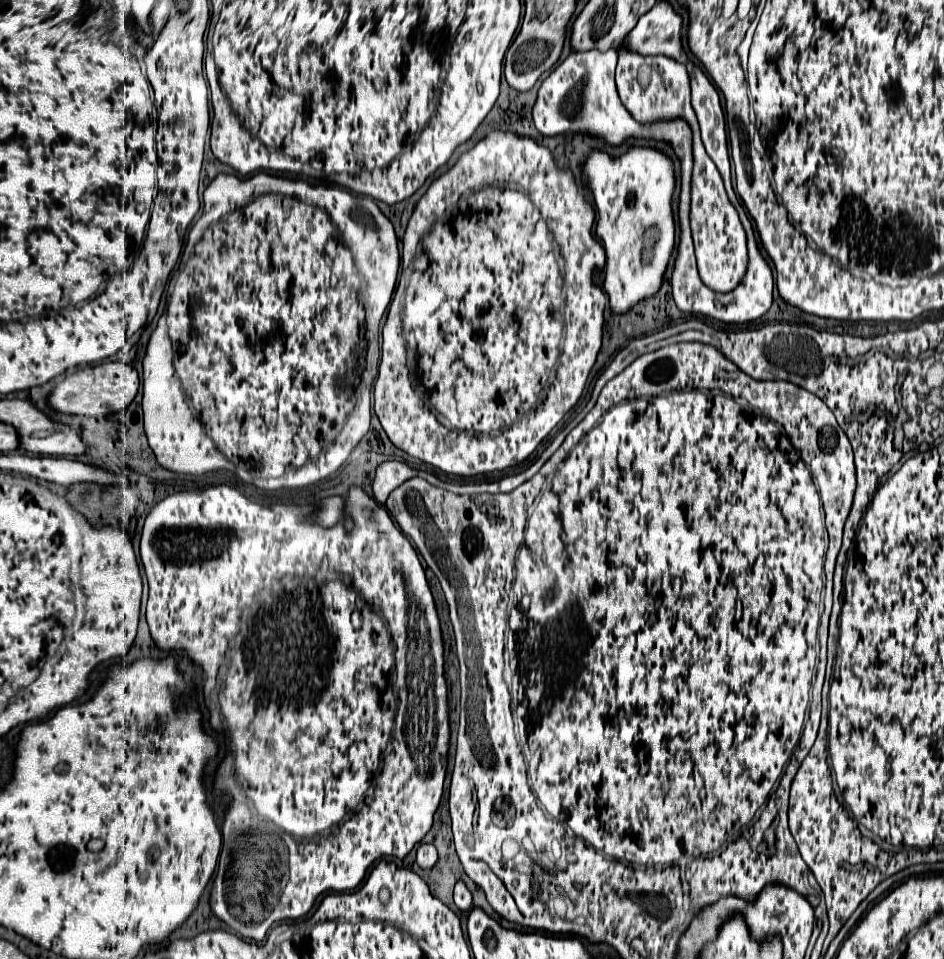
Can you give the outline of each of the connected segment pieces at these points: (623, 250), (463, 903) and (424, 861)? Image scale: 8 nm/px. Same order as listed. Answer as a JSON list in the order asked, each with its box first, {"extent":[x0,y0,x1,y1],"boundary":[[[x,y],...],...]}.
[{"extent":[584,148,674,314],"boundary":[[[632,148],[628,154],[620,156],[618,160],[612,160],[606,152],[593,150],[588,156],[588,162],[584,166],[584,182],[590,186],[598,210],[598,224],[596,224],[596,234],[604,244],[604,250],[608,254],[606,268],[602,272],[604,276],[604,290],[610,296],[610,308],[614,314],[624,314],[628,312],[638,300],[644,300],[652,294],[658,292],[662,284],[662,274],[668,266],[672,248],[674,248],[674,220],[670,220],[670,201],[663,202],[662,197],[658,197],[662,192],[656,189],[658,186],[658,176],[662,180],[662,188],[666,186],[668,172],[670,172],[670,198],[674,192],[674,168],[668,156],[662,152],[654,154],[632,154]]]},{"extent":[454,880,472,910],"boundary":[[[460,880],[454,888],[454,904],[458,910],[470,910],[472,908],[472,892],[466,888],[466,884]]]},{"extent":[416,844,438,868],"boundary":[[[422,844],[422,846],[418,848],[418,858],[416,858],[416,862],[418,862],[420,868],[434,868],[436,860],[438,860],[438,854],[436,854],[436,848],[434,848],[432,844]]]}]

